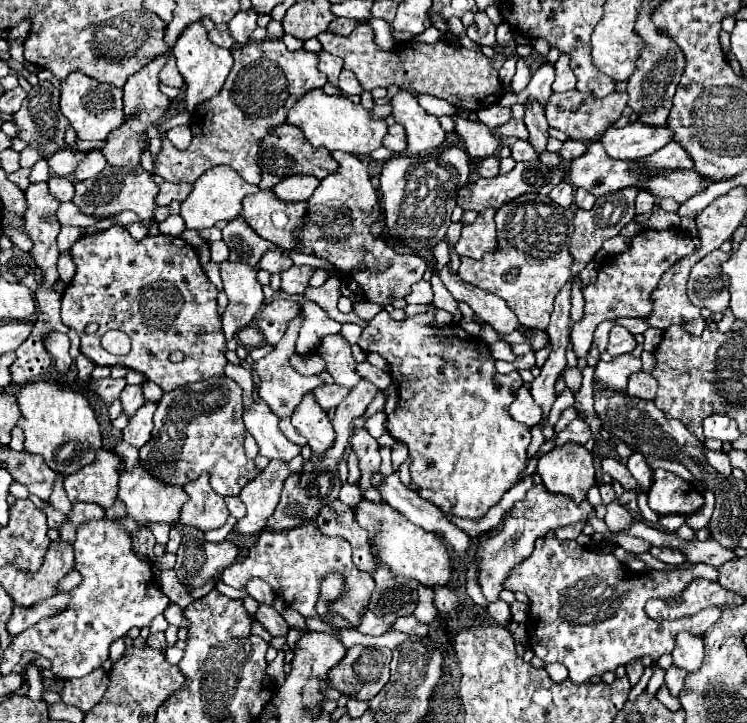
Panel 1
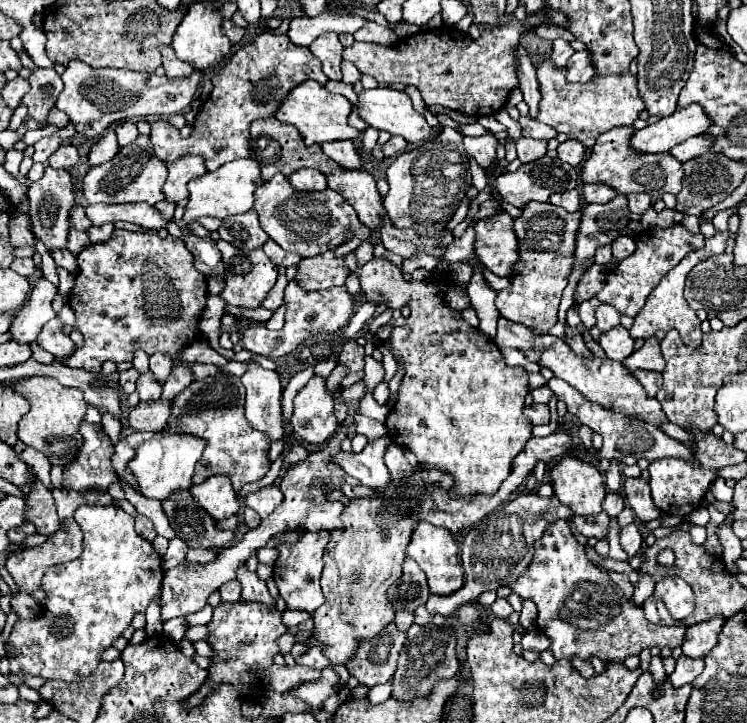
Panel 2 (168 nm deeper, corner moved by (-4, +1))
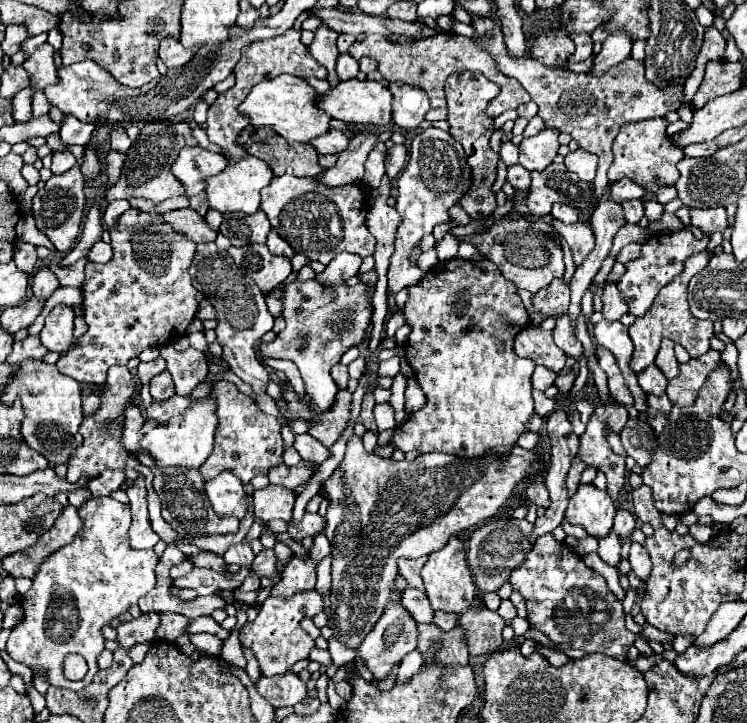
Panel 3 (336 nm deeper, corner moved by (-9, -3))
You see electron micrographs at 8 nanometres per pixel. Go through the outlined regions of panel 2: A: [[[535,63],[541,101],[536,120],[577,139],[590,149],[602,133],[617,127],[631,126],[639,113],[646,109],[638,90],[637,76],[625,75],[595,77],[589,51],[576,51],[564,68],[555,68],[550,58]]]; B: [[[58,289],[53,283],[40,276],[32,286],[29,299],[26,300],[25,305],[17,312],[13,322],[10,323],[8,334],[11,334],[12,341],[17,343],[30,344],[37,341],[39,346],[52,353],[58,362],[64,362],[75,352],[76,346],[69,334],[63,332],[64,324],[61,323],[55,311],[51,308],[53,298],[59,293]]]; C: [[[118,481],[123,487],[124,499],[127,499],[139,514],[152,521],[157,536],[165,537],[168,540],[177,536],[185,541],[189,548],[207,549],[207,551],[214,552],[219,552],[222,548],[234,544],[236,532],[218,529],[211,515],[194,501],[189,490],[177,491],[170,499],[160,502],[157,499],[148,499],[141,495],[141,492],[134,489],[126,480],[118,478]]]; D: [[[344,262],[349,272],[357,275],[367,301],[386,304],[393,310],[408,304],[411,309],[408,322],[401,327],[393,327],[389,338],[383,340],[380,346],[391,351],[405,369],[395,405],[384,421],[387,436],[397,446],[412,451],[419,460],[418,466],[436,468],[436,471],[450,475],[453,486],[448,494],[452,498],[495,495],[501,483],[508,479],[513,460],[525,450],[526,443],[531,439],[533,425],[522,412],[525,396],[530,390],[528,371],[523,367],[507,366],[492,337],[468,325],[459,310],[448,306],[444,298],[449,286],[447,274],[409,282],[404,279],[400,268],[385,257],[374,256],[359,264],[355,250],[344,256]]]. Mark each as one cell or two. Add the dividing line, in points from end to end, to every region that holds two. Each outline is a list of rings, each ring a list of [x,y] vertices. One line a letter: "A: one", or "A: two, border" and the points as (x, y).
A: two, border (564, 67), (565, 79), (568, 82), (584, 83), (595, 77)
B: two, border (56, 316), (51, 318), (40, 329), (36, 340)
C: two, border (162, 502), (161, 506), (176, 535)
D: one

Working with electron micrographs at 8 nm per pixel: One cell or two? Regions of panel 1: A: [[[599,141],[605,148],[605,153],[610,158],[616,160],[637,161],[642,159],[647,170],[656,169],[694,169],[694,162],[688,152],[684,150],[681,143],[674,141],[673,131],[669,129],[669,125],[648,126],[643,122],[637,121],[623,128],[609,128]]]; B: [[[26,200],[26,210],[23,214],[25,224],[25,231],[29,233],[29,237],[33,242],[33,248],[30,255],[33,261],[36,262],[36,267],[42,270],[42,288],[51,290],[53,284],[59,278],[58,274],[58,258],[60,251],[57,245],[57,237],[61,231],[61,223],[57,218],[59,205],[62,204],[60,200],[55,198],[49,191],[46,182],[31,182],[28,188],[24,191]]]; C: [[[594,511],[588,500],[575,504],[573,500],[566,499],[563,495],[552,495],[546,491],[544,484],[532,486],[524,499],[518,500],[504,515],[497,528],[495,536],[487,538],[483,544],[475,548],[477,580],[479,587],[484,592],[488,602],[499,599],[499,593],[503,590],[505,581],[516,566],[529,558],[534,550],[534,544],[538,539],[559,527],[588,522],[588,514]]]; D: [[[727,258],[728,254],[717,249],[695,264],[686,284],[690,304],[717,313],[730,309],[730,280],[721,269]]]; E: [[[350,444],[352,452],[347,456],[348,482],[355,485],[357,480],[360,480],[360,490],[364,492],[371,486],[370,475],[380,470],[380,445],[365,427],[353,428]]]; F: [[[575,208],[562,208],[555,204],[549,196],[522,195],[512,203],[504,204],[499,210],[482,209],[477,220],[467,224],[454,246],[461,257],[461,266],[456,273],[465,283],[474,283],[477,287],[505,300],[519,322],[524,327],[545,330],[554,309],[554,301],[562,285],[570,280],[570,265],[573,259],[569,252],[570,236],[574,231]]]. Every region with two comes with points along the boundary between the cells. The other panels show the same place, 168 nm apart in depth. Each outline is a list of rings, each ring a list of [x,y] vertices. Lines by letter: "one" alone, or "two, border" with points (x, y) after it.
A: two, border (673, 141), (669, 141), (643, 160)
B: one
C: one
D: one
E: two, border (352, 452), (358, 460), (360, 479)
F: two, border (497, 210), (494, 214), (497, 236), (495, 250), (486, 252), (478, 259), (461, 257)

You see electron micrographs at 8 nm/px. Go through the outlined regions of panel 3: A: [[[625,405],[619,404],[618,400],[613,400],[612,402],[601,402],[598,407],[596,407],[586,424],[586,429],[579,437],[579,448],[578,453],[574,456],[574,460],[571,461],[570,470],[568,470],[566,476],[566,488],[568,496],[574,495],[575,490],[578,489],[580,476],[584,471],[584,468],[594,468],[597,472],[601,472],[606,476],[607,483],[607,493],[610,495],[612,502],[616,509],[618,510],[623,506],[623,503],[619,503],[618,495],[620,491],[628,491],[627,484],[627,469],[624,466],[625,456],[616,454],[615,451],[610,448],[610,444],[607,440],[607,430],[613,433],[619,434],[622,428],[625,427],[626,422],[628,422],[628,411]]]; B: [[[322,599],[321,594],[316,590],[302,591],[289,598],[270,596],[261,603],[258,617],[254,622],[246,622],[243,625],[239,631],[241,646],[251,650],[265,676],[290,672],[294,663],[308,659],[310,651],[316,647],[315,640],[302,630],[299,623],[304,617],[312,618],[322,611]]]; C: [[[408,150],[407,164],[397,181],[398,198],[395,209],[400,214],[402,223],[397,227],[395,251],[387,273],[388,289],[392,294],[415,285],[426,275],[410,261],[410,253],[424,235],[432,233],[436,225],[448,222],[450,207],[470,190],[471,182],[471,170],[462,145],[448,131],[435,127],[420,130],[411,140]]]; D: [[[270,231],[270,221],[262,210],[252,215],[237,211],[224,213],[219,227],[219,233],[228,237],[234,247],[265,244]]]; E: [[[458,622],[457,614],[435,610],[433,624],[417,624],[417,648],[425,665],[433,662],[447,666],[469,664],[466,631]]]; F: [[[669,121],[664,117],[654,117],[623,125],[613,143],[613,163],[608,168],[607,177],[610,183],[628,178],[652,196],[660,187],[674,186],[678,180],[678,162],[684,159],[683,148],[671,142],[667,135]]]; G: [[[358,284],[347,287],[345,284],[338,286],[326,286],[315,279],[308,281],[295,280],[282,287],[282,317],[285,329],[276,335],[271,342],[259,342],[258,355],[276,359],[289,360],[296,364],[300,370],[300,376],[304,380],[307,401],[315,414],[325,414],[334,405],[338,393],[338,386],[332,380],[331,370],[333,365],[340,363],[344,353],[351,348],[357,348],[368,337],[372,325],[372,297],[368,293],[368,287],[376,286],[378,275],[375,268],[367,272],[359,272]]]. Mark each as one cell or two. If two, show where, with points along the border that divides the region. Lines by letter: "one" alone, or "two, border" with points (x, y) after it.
A: one
B: one
C: one
D: one
E: two, border (432, 624), (437, 624), (444, 630), (449, 630), (457, 624)
F: one
G: one

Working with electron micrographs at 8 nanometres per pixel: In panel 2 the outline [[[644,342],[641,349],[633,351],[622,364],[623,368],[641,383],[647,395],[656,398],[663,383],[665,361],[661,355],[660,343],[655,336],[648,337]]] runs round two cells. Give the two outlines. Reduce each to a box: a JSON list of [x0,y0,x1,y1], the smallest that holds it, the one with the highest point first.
[[622,337,665,374],[633,370,663,398]]

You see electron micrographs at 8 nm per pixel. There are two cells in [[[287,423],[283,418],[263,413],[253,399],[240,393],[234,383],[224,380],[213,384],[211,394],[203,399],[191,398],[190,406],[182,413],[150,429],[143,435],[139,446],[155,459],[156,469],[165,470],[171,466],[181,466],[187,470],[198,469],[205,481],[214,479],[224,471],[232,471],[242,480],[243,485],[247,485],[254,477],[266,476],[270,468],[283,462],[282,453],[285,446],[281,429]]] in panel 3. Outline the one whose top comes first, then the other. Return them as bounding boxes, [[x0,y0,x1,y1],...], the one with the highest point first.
[[198,381,287,485],[139,394,218,470]]

